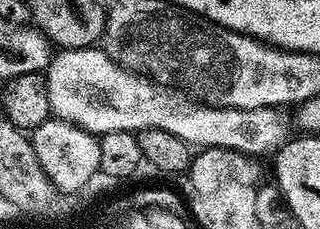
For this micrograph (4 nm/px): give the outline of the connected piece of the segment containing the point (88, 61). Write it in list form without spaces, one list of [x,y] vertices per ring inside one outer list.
[[[102,47],[64,48],[52,55],[45,73],[47,89],[49,90],[49,106],[51,116],[57,120],[67,120],[78,128],[87,132],[102,134],[113,130],[125,130],[136,134],[144,128],[157,128],[169,130],[169,134],[177,134],[186,144],[196,149],[228,148],[237,150],[243,155],[258,158],[268,152],[274,154],[287,143],[289,133],[287,124],[283,121],[283,112],[277,108],[254,108],[241,110],[240,108],[210,108],[208,104],[201,104],[192,100],[185,94],[166,84],[156,84],[148,76],[139,76],[135,72],[125,70],[104,54]]]

